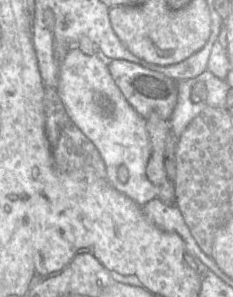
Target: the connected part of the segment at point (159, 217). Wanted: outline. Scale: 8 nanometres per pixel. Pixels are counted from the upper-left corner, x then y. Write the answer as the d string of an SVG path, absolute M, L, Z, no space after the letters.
M155 198L140 207L144 216L154 226L162 231L177 234L184 242L188 252L207 266L202 255L208 255L203 253L198 247L175 202L166 204L162 200Z

